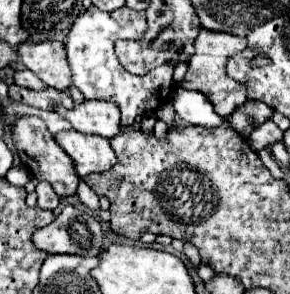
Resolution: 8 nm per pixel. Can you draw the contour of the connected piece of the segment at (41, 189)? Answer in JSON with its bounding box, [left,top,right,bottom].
[36,181,60,209]

